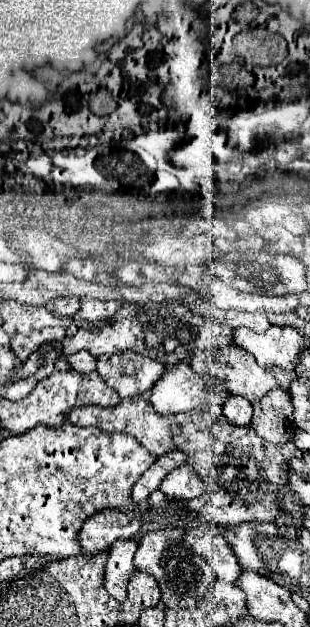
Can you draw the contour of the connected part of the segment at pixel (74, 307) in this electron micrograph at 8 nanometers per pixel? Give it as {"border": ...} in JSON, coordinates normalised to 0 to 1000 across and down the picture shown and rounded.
{"border":[[[197,474],[171,477],[145,486],[171,502],[242,502],[255,496],[255,477],[248,474]]]}

